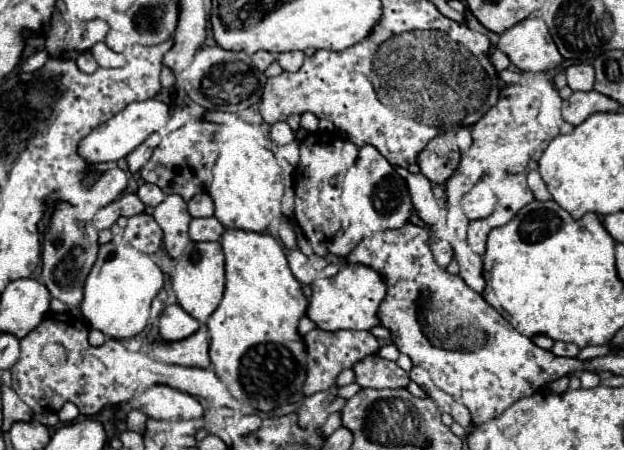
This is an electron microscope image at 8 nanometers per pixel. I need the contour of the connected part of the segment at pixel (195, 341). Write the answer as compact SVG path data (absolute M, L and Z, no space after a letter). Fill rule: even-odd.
M202 325L194 335L176 343L154 343L154 357L164 363L176 363L186 367L210 367L210 339L208 327Z

